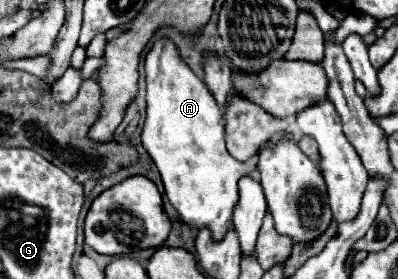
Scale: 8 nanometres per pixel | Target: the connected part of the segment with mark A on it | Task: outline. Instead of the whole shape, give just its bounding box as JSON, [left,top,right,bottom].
[141,40,257,240]

